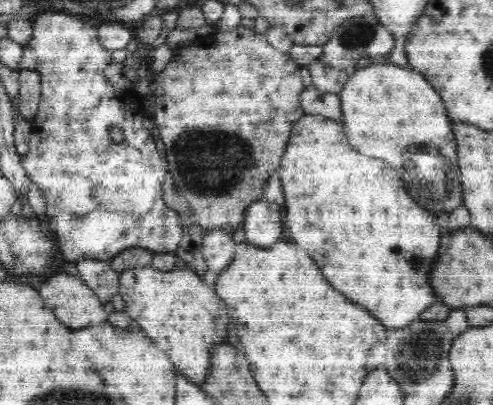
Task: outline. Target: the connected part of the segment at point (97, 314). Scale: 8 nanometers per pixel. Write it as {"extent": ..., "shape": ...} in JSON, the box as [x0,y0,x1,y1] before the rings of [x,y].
{"extent":[38,273,107,328],"shape":[[[77,273],[52,274],[38,291],[46,306],[69,328],[91,327],[107,321],[103,303]]]}

